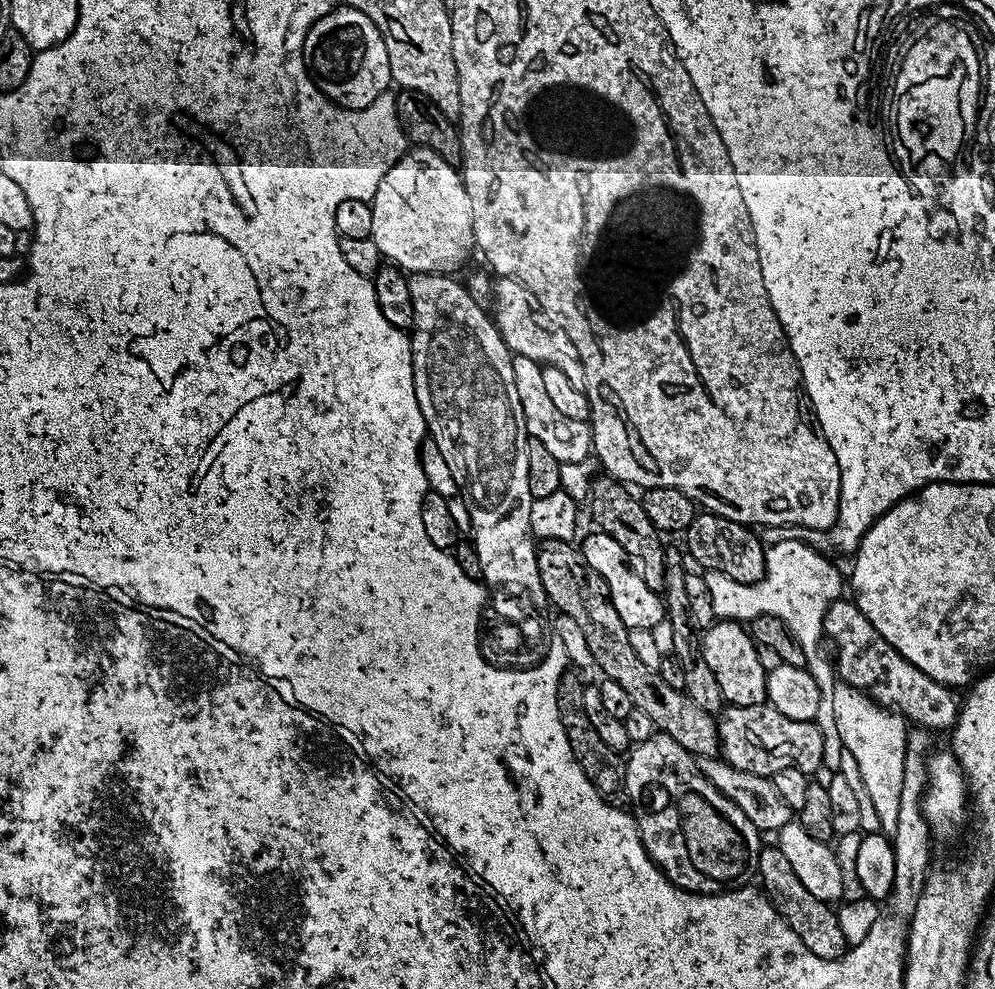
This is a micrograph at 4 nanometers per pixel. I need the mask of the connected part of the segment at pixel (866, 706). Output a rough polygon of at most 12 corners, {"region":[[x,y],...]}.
{"region":[[843,682],[834,718],[885,833],[898,826],[909,725]]}

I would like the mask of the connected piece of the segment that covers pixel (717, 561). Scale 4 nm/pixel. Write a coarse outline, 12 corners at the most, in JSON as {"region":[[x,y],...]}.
{"region":[[701,511],[682,540],[701,569],[753,584],[766,544]]}

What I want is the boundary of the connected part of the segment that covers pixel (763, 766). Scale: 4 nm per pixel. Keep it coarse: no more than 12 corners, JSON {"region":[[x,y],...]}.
{"region":[[769,702],[719,713],[730,766],[812,774],[824,743],[813,721]]}

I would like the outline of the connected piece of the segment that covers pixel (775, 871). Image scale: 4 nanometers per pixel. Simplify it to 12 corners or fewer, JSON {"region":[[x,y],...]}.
{"region":[[778,846],[756,863],[759,887],[810,954],[850,945],[837,909],[814,898]]}

